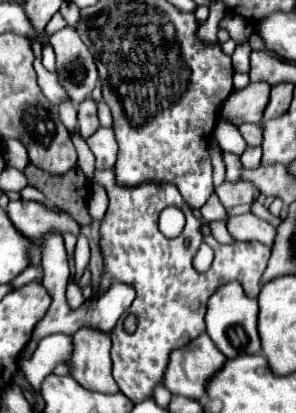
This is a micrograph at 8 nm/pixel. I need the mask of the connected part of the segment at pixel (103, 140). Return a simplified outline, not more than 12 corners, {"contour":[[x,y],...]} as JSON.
{"contour":[[100,127],[88,141],[96,169],[112,169],[118,145],[112,129]]}

